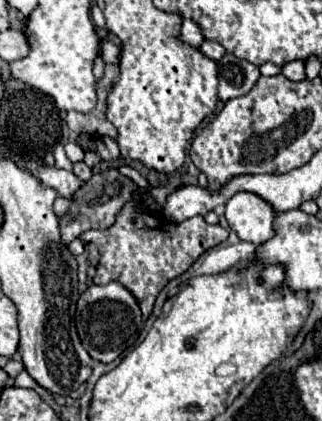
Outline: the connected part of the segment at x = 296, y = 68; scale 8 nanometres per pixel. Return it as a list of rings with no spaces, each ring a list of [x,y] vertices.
[[[290,61],[288,65],[284,65],[282,67],[282,75],[284,77],[288,77],[288,79],[292,79],[292,81],[300,81],[300,79],[304,79],[304,61]]]

